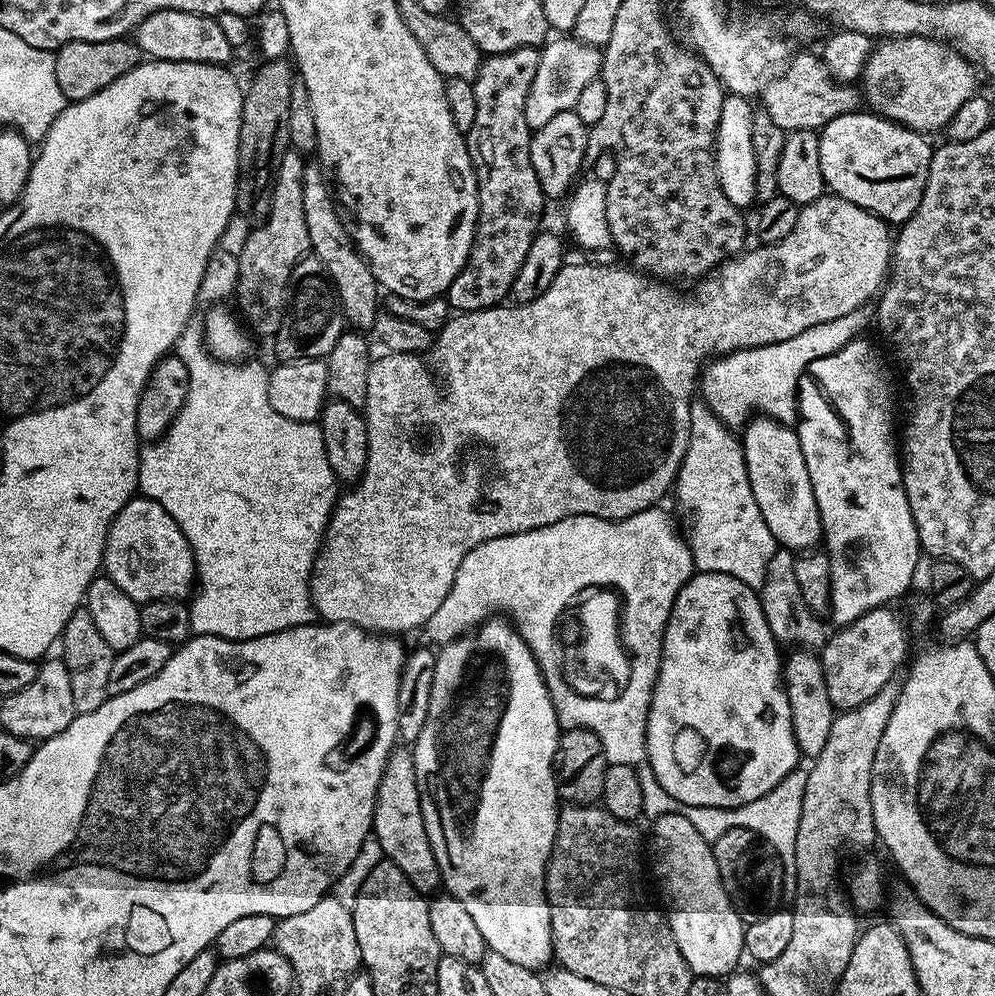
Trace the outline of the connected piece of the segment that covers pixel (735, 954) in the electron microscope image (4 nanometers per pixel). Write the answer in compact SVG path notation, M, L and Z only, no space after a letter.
M677 810L670 814L662 814L655 817L651 821L652 824L652 872L660 879L660 888L664 891L664 904L666 909L666 919L670 930L674 934L674 942L678 942L678 950L682 950L682 958L686 958L686 962L690 966L690 970L697 976L719 976L721 978L727 977L729 973L737 967L736 964L740 960L740 956L745 955L744 951L744 930L746 927L745 921L742 919L739 912L736 910L736 905L732 903L732 900L728 896L728 892L724 888L722 878L718 874L718 862L714 862L714 854L712 853L712 845L706 839L702 838L702 834L698 834L698 830L694 830L693 824L690 822L690 818L686 818L683 811Z

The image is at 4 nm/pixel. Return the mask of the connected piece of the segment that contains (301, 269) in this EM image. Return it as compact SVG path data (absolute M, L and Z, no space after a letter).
M305 256L294 266L288 287L292 293L284 310L284 321L274 338L279 359L319 360L327 357L328 352L334 350L334 342L338 342L338 338L346 330L346 321L342 302L326 266L322 266L316 256Z

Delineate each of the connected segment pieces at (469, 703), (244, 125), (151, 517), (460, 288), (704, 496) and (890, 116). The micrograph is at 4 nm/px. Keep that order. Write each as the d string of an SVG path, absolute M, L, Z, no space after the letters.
M489 619L436 652L426 726L411 749L426 834L447 895L466 906L489 949L533 970L547 969L554 960L544 870L560 817L554 761L561 731L538 662L511 623Z
M287 59L263 61L255 69L250 88L244 92L235 200L239 215L254 222L262 220L269 212L277 168L290 148L287 119L290 118L290 92L295 79L295 69Z
M143 494L124 504L120 513L113 518L108 528L102 568L139 605L151 600L184 600L193 595L194 585L197 583L196 553L192 551L190 542L186 542L186 534L182 534L178 522L174 522L174 518L170 518L170 514L166 514L166 510L158 506L158 502L149 500Z
M534 47L489 55L474 81L478 111L466 139L476 171L478 218L464 269L450 282L446 293L449 309L457 313L503 305L509 299L518 270L522 270L522 262L526 262L530 242L534 242L542 228L540 215L546 197L530 162L533 129L529 128L524 113L526 94L530 82L534 82L540 54L541 49Z
M703 402L693 403L690 409L690 438L684 460L676 474L674 496L675 492L681 510L688 515L686 539L692 551L695 571L730 574L738 578L738 582L746 582L746 586L760 589L766 578L766 566L778 551L778 545L774 534L770 534L770 526L766 526L766 518L762 518L762 510L758 510L758 502L754 502L754 490L750 490L741 437L723 424Z
M893 36L881 39L869 54L862 75L862 96L875 115L904 128L916 132L916 124L941 124L947 129L962 104L977 95L976 76L974 65L942 40Z

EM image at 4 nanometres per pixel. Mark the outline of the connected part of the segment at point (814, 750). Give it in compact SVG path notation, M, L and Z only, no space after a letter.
M806 648L791 649L782 660L782 679L784 693L790 706L794 742L801 757L815 758L818 754L822 754L823 748L826 747L830 726L834 726L834 718L838 714L830 702L830 694L826 691L826 674L822 674L819 655Z

